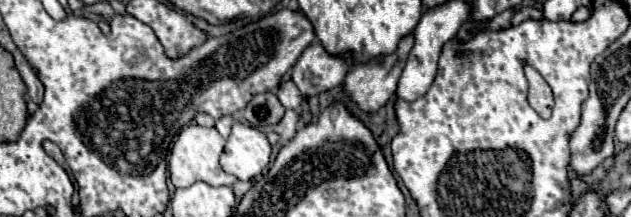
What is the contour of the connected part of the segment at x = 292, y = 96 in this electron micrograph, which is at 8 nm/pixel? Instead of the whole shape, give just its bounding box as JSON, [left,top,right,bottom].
[278,81,302,109]

